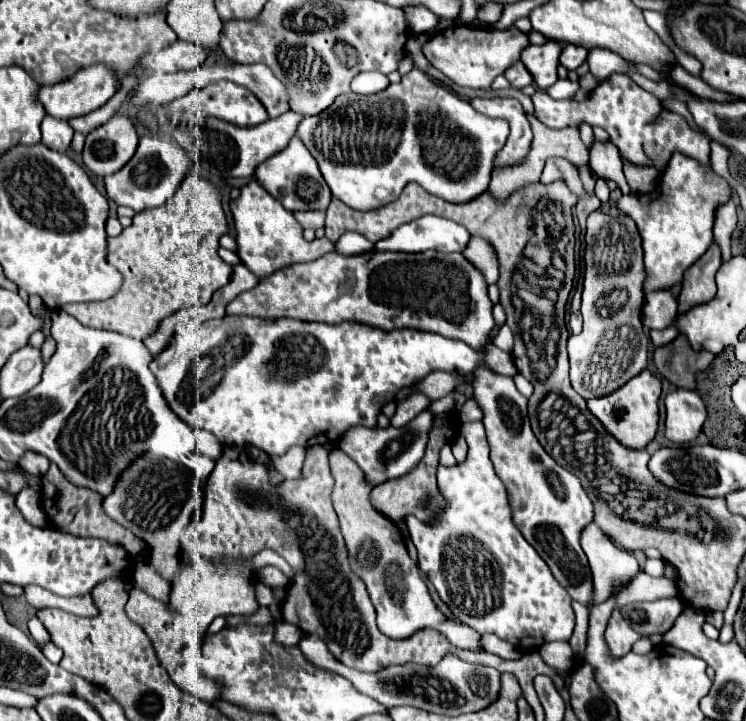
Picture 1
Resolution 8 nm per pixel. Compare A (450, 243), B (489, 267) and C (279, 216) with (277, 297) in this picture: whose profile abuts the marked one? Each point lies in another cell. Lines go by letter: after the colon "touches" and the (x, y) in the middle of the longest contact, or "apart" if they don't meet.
A: touches (419, 250)
B: touches (476, 267)
C: touches (296, 263)

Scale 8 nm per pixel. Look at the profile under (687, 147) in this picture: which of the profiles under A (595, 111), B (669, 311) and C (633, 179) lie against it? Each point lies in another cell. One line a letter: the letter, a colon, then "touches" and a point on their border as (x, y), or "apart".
A: touches (644, 151)
B: touches (685, 155)
C: touches (654, 168)

